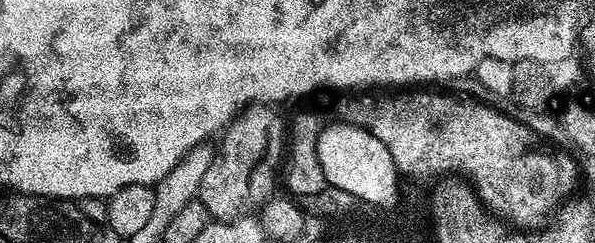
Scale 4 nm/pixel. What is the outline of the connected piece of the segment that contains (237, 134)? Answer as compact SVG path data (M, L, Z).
M255 103L241 118L226 127L224 133L229 137L228 143L215 152L212 167L208 167L208 175L204 175L198 192L198 200L202 201L214 221L236 221L261 210L262 206L275 196L274 184L277 181L279 184L280 170L284 165L284 129L282 133L282 121L278 118L278 111L277 108Z

